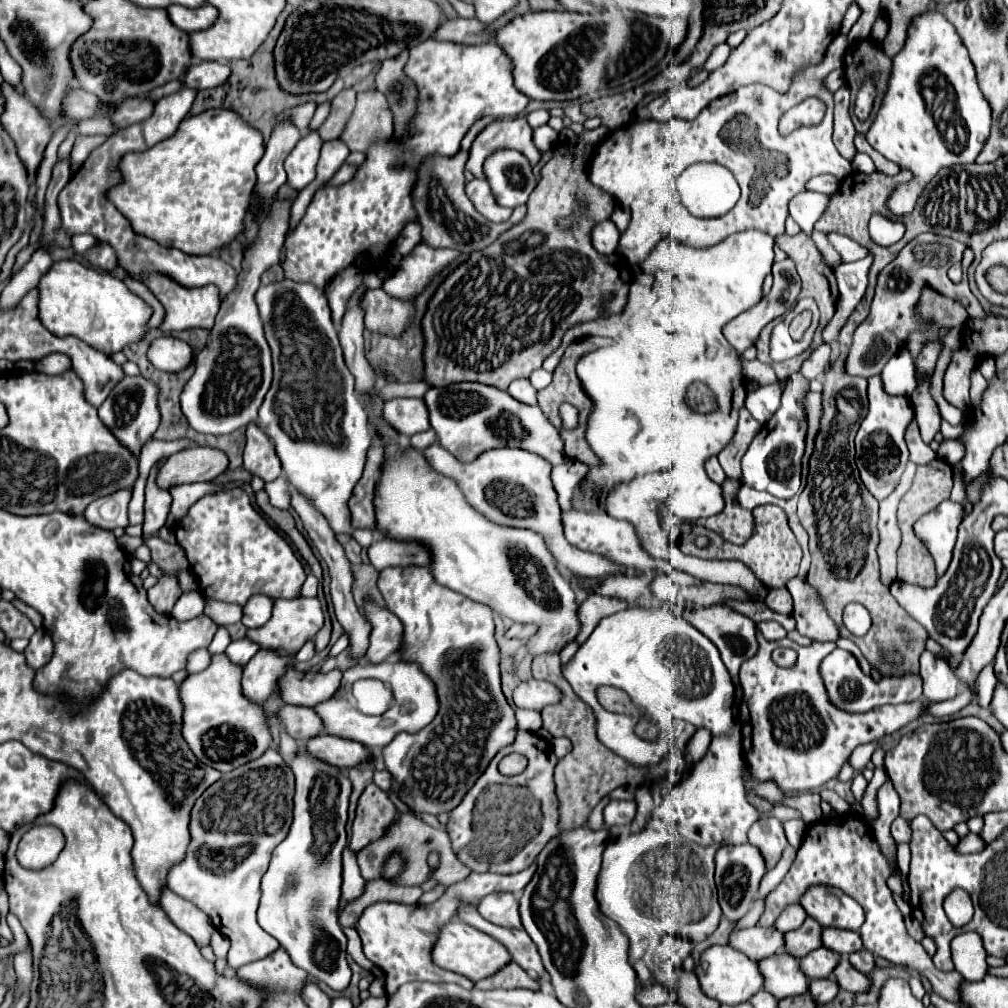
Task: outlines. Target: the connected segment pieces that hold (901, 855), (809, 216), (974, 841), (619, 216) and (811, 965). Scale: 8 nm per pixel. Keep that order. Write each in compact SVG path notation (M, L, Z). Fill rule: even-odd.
M901 844L897 850L897 864L903 874L909 872L909 844Z
M799 192L799 196L791 198L789 214L795 218L795 222L801 226L801 230L811 234L813 224L819 220L819 216L823 214L823 210L827 206L827 200L829 200L827 194Z
M969 832L967 836L959 838L955 850L957 850L959 854L967 854L967 852L979 852L983 846L985 846L983 840L981 840L977 834L971 834L971 832Z
M617 206L615 212L613 212L613 216L611 216L611 222L619 228L619 232L623 232L627 228L627 224L629 224L629 212L625 208Z
M817 948L815 952L803 956L799 960L799 966L803 968L803 974L807 974L807 978L813 980L813 978L829 978L837 962L839 962L839 954L827 948Z

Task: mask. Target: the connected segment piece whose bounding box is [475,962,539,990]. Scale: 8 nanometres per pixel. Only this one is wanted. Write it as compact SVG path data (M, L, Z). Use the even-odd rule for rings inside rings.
M515 962L503 966L495 976L483 978L475 982L475 988L479 990L493 990L493 988L527 988L527 990L539 990L539 982L531 978L523 968L519 968Z

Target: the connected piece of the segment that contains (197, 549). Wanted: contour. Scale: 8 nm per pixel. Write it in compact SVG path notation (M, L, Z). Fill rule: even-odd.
M241 488L197 500L177 526L173 528L177 544L185 550L203 594L239 606L261 592L271 598L301 596L301 586L307 578L303 564L291 546L255 512L249 496Z

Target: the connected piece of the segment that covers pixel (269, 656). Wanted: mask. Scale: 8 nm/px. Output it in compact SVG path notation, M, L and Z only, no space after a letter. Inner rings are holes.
M259 650L245 666L241 688L243 694L249 696L253 704L263 704L275 692L275 680L285 672L285 664L291 658L279 656L273 650Z

